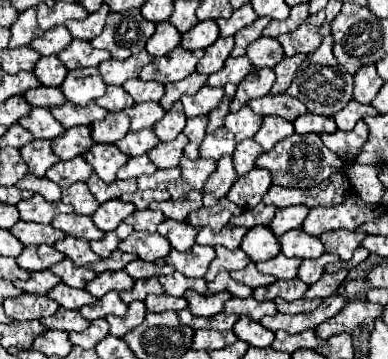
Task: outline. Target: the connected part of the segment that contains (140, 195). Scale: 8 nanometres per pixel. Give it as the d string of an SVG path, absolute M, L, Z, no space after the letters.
M155 189L155 191L135 191L135 193L125 193L121 199L133 203L135 209L147 209L151 201L167 201L169 193L159 191L159 189Z

